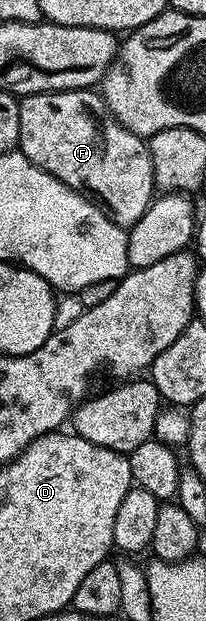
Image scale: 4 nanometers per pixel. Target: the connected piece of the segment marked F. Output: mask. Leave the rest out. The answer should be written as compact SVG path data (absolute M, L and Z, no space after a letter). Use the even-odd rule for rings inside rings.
M92 88L22 96L19 101L19 135L19 152L24 157L31 159L31 163L47 171L67 187L100 205L101 210L116 225L132 227L155 200L153 160L148 144L119 124L113 112L109 110L104 96Z

